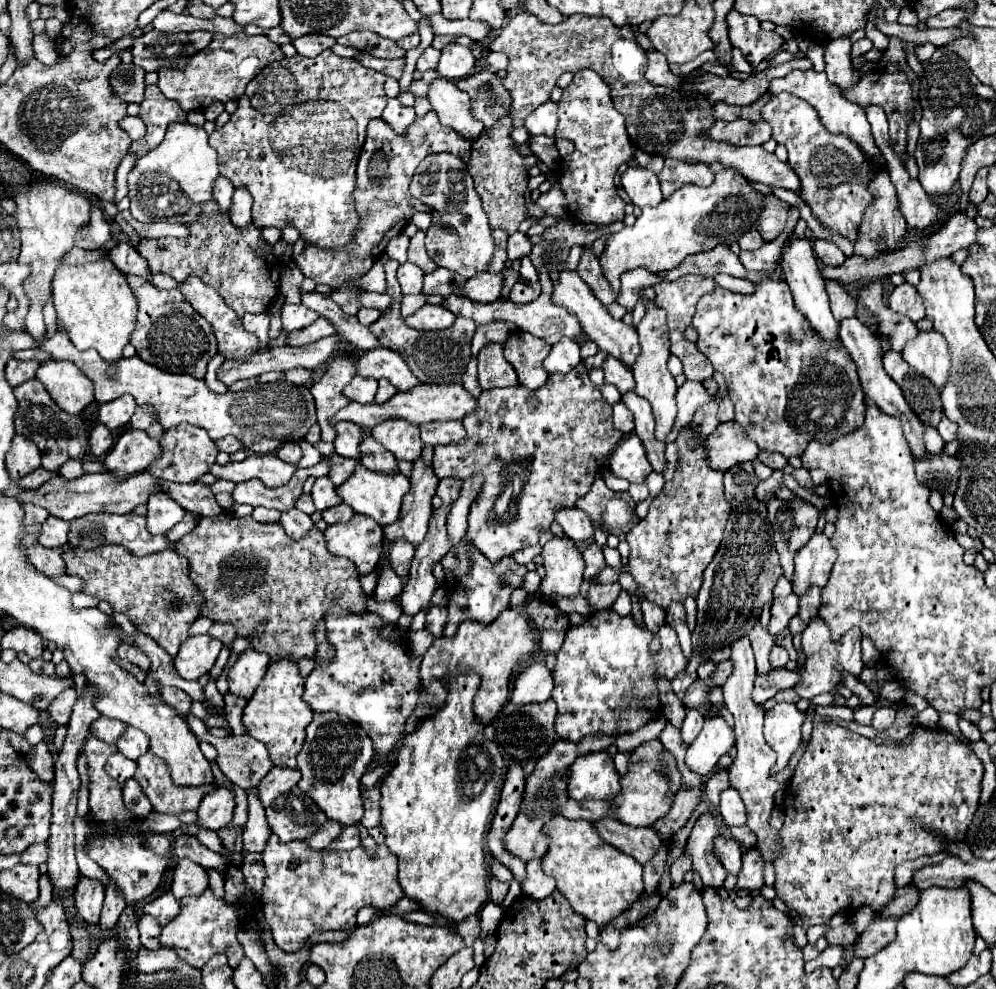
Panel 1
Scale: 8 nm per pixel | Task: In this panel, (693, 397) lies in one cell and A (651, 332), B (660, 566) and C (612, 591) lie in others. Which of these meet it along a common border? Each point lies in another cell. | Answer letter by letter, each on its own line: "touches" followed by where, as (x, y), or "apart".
A: touches (675, 416)
B: touches (679, 432)
C: apart

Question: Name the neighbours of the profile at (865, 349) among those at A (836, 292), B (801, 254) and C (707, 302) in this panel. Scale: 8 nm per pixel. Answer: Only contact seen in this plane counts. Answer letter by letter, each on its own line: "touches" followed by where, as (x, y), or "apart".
A: touches (846, 317)
B: touches (839, 334)
C: touches (856, 371)

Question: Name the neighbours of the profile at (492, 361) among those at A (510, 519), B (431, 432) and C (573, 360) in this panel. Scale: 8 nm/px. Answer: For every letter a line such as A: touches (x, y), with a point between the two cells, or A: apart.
A: touches (500, 387)
B: apart
C: apart

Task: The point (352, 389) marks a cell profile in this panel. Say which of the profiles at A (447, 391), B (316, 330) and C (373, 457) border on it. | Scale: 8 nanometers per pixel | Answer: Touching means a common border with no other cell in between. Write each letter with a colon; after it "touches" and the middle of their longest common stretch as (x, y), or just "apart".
A: touches (362, 403)
B: apart
C: apart

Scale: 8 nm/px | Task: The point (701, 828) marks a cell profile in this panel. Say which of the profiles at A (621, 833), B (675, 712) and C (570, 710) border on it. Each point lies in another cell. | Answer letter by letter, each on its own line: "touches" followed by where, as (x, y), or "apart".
A: apart
B: apart
C: apart

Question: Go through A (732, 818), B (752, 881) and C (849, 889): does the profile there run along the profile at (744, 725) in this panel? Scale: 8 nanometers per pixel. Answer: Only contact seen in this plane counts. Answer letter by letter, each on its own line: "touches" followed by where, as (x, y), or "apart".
A: touches (743, 802)
B: touches (760, 854)
C: touches (782, 846)

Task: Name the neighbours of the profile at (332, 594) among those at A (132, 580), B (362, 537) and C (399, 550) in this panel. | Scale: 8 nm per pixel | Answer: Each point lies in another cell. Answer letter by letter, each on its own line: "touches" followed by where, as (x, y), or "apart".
A: touches (191, 577)
B: touches (340, 555)
C: apart

